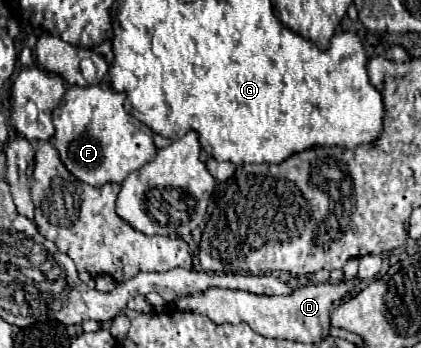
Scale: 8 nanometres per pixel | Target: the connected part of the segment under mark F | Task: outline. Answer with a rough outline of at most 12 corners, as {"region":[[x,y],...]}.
{"region":[[110,83],[70,85],[54,147],[80,181],[122,183],[154,133]]}

